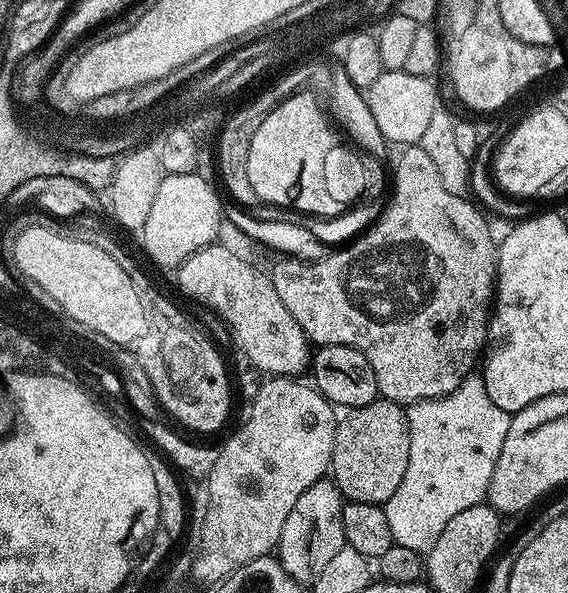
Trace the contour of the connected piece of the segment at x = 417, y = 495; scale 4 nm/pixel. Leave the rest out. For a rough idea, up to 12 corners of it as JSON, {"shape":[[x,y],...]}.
{"shape":[[478,373],[411,403],[408,470],[384,506],[428,553],[486,499],[511,412]]}

